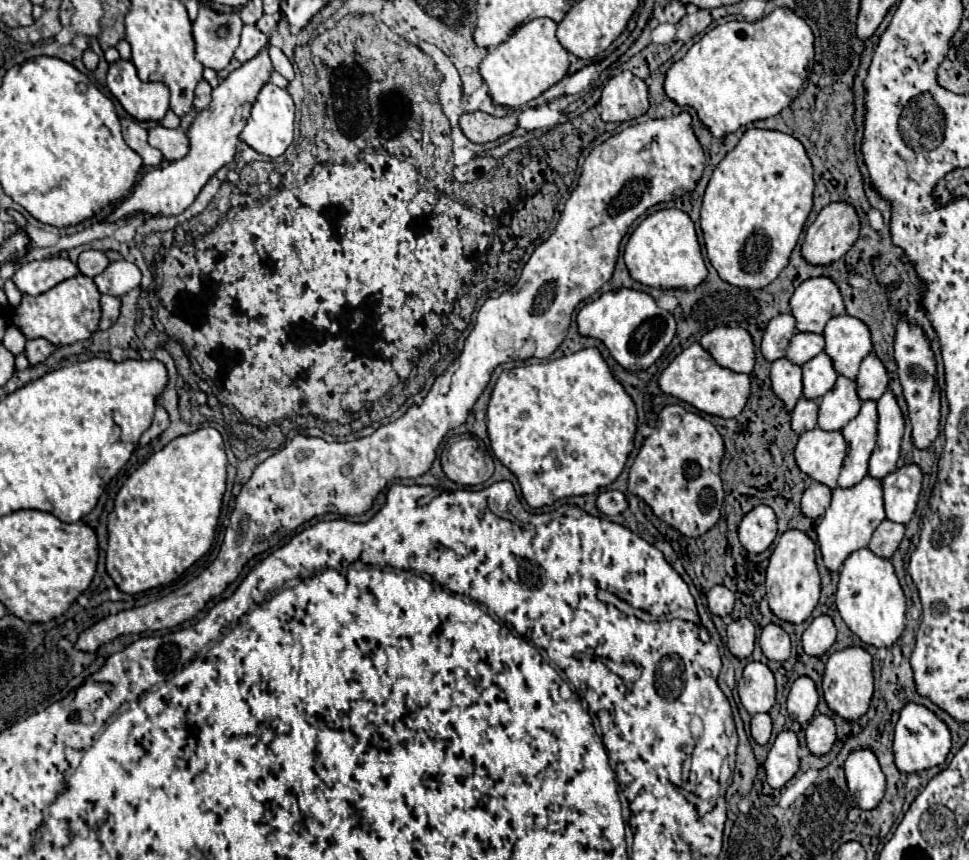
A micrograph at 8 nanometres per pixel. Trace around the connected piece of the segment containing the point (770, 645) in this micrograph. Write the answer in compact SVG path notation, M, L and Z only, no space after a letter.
M767 625L759 637L759 645L761 645L761 651L767 659L771 661L785 661L789 659L789 653L791 653L791 641L789 641L789 635L777 627L777 625Z

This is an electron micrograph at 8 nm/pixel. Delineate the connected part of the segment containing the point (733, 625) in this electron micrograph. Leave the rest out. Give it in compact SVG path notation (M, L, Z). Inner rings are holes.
M749 619L731 621L727 625L727 647L735 657L739 659L751 657L753 645L755 645L755 627Z

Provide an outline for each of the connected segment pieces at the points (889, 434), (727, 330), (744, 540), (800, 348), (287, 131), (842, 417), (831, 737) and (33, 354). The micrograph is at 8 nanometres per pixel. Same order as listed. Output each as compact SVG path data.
M885 391L885 395L877 401L877 413L879 413L877 447L869 459L869 475L881 481L897 469L899 445L901 445L905 421L891 391Z
M717 327L701 337L701 347L711 353L717 365L749 375L755 365L751 335L741 327Z
M767 505L751 509L739 525L739 541L753 555L763 553L773 543L775 535L777 535L777 519L773 509Z
M793 335L791 343L789 343L789 349L787 349L787 359L793 363L793 365L799 365L803 367L809 359L813 359L815 355L819 355L825 347L825 341L823 341L823 335Z
M265 83L253 103L247 125L241 131L241 141L245 141L257 153L275 159L283 155L285 149L293 143L293 125L295 125L295 107L291 95L287 93L287 89L275 87L273 83Z
M837 377L833 389L819 399L819 427L823 431L841 431L859 411L861 401L855 391L855 381Z
M817 715L811 719L805 731L805 743L815 757L827 755L835 743L835 725L827 715Z
M29 339L27 345L25 345L25 351L27 351L27 359L31 365L35 363L41 363L43 359L47 359L53 351L57 349L57 345L53 345L51 341L47 339Z

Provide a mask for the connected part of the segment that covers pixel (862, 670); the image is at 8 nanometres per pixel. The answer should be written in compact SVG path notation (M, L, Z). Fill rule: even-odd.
M847 647L843 651L835 651L823 673L823 697L833 713L843 717L845 721L859 721L867 709L873 695L873 671L871 671L871 655L861 647Z

